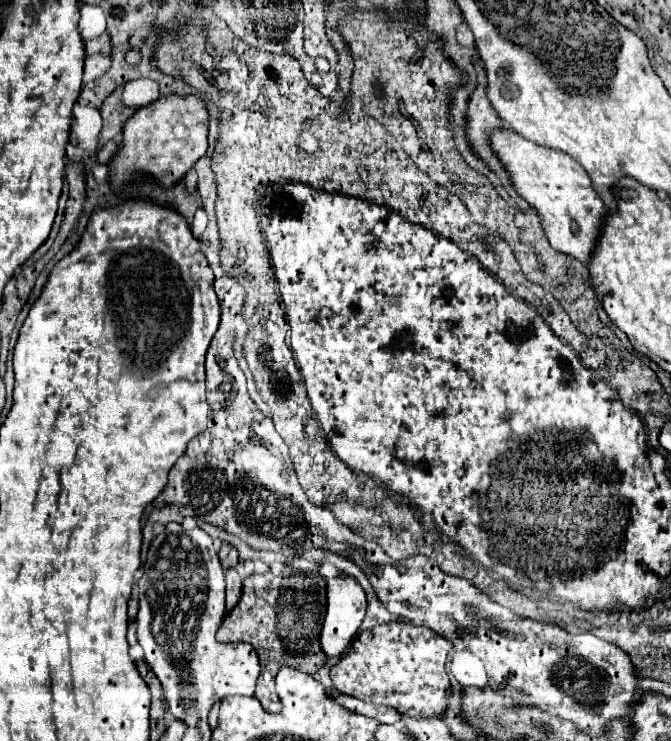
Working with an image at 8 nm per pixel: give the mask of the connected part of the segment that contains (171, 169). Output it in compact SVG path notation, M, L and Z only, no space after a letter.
M166 95L146 107L140 107L124 127L124 147L110 161L110 179L114 187L122 187L136 171L154 175L164 187L184 177L194 163L208 151L208 107L196 95Z

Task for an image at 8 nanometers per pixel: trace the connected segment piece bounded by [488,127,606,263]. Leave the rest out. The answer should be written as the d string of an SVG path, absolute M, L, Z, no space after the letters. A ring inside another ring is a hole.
M512 127L492 129L488 143L492 153L502 163L516 193L536 209L550 245L556 251L588 263L594 243L600 235L600 223L606 215L606 207L594 191L588 173L564 151L548 147L544 149L538 143L532 143L520 133L512 131Z

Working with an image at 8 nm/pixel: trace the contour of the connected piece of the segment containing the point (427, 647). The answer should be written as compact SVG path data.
M388 623L388 625L376 625L374 629L360 631L354 639L354 643L348 647L344 657L330 669L330 677L334 681L334 687L350 697L362 699L366 703L384 705L396 709L400 715L412 715L412 717L436 717L444 711L448 703L448 673L446 673L446 659L452 649L452 643L438 633L416 627L410 623Z

